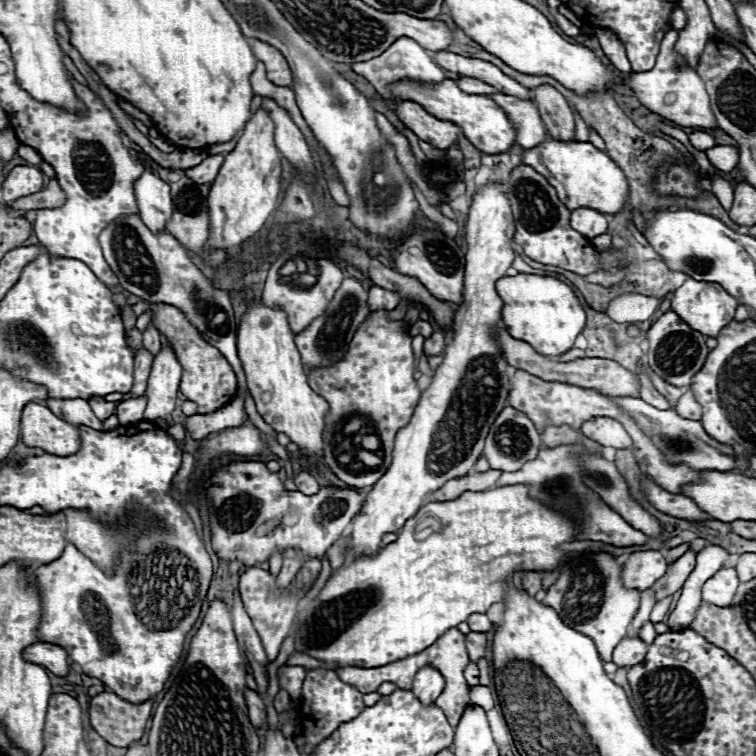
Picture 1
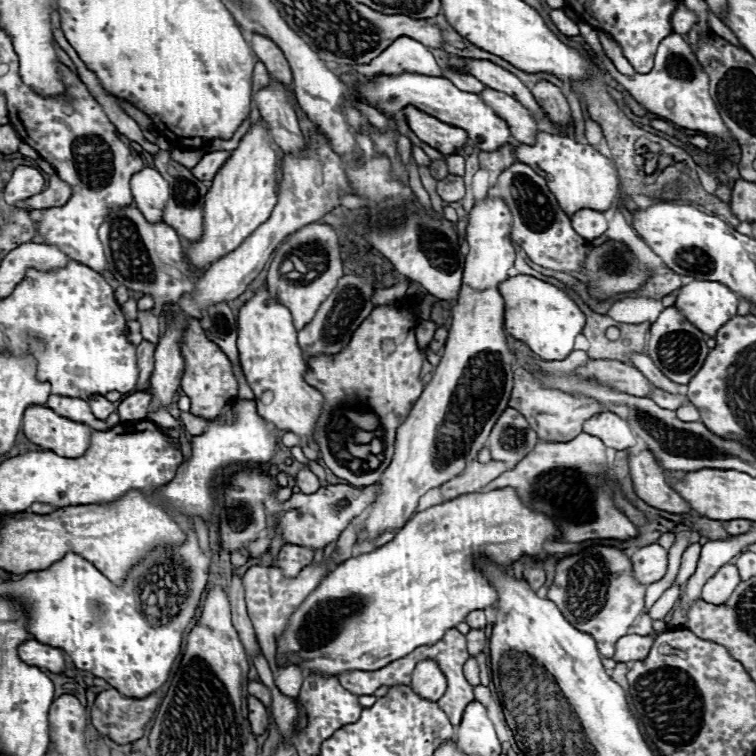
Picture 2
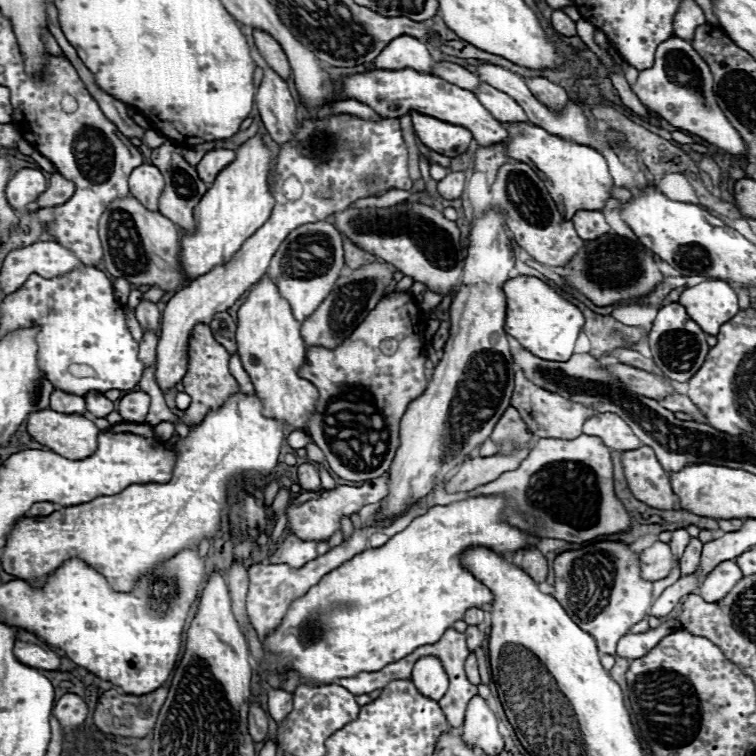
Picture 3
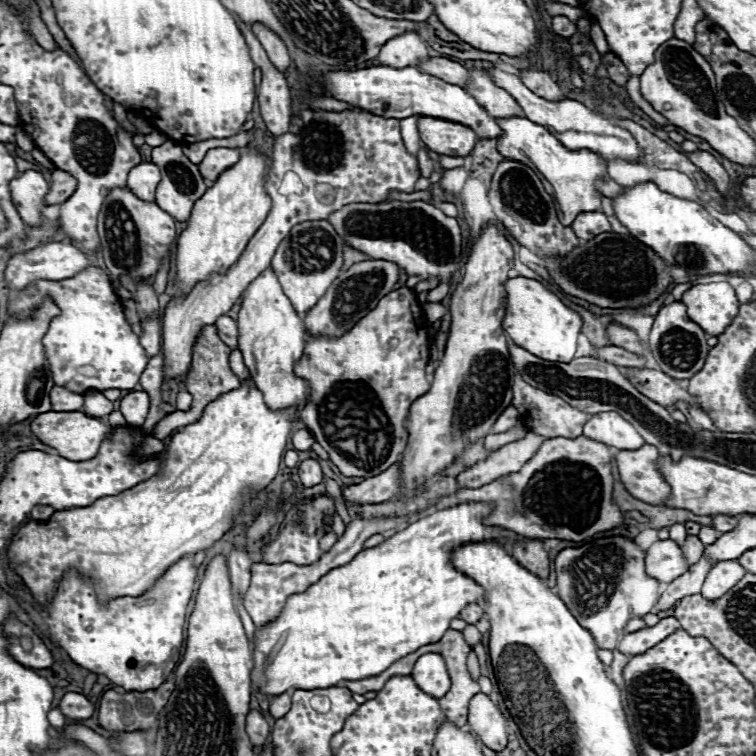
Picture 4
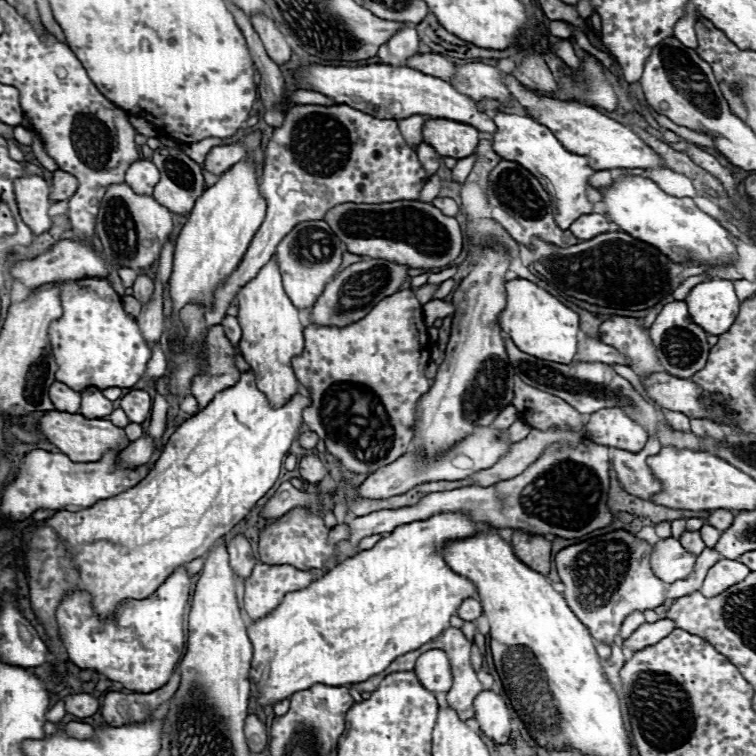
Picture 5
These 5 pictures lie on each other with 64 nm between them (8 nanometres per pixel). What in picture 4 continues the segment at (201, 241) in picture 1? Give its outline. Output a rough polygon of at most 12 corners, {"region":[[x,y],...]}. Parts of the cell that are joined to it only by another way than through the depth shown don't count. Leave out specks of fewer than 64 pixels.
{"region":[[168,140],[152,150],[156,204],[186,222],[206,192],[198,164]]}

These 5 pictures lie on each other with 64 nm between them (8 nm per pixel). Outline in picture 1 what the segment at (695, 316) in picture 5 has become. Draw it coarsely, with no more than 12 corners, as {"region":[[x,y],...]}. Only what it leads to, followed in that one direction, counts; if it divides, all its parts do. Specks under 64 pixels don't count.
{"region":[[688,278],[672,310],[704,336],[734,318],[738,300],[720,284]]}

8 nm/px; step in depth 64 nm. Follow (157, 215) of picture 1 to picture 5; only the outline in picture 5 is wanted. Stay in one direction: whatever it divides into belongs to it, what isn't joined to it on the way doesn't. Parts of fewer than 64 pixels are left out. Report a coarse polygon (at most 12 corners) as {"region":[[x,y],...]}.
{"region":[[150,160],[126,170],[126,184],[138,194],[152,194],[160,180]]}

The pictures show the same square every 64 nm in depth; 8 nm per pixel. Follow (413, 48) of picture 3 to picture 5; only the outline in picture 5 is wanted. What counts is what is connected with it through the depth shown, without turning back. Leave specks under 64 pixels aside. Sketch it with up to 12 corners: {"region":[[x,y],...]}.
{"region":[[400,28],[380,46],[384,64],[402,66],[418,54],[414,28]]}

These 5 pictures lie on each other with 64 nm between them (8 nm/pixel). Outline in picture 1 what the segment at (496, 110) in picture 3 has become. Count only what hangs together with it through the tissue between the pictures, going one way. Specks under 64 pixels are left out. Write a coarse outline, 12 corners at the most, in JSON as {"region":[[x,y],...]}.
{"region":[[508,94],[490,98],[510,116],[516,142],[534,148],[546,138],[534,102]]}

